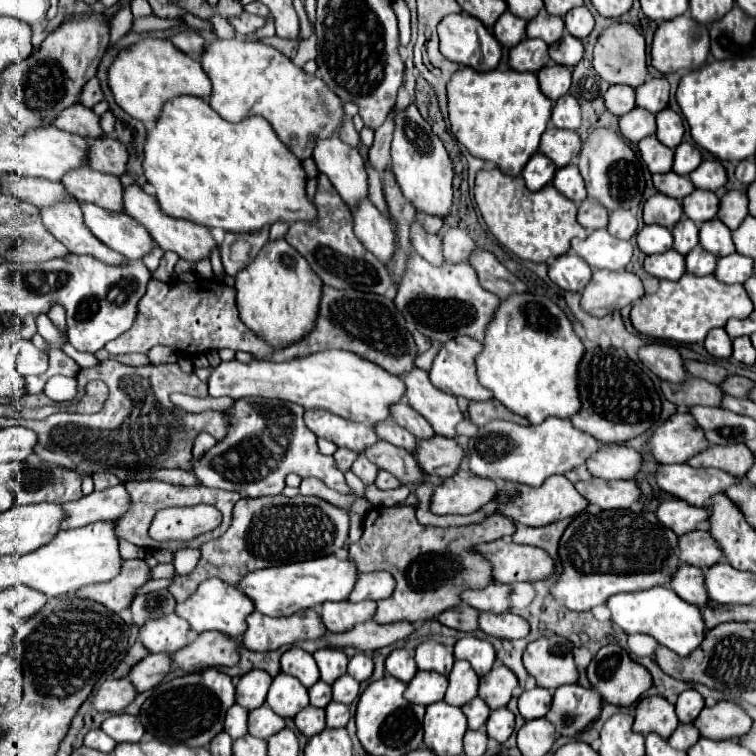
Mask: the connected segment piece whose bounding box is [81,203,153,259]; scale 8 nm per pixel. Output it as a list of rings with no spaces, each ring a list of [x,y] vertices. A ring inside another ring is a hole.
[[[81,203],[81,211],[89,231],[127,259],[141,259],[153,249],[147,229],[127,213],[115,213],[93,203]]]

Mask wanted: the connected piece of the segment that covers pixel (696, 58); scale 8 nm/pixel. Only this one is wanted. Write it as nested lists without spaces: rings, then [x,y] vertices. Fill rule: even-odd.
[[[687,15],[675,17],[671,21],[663,21],[653,37],[651,45],[651,65],[661,71],[663,75],[675,73],[679,69],[697,69],[705,63],[709,55],[709,33],[705,25],[699,25]]]

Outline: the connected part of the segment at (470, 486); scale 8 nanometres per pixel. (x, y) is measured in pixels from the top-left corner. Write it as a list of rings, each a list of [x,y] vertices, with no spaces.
[[[455,473],[435,487],[429,511],[435,515],[469,515],[479,511],[481,505],[489,503],[493,499],[493,491],[497,491],[497,487],[493,487],[491,479],[465,477]]]

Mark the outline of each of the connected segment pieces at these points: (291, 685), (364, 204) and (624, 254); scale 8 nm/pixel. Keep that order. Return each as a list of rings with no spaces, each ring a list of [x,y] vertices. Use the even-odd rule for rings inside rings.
[[[279,673],[269,687],[267,705],[281,717],[295,717],[297,711],[309,705],[309,695],[299,679],[287,673]]]
[[[361,199],[355,207],[349,209],[353,215],[353,231],[365,249],[373,251],[377,259],[387,263],[395,251],[391,221],[369,201]]]
[[[597,229],[587,239],[573,239],[571,251],[585,259],[591,269],[623,271],[631,261],[633,245],[609,235],[607,229]]]

